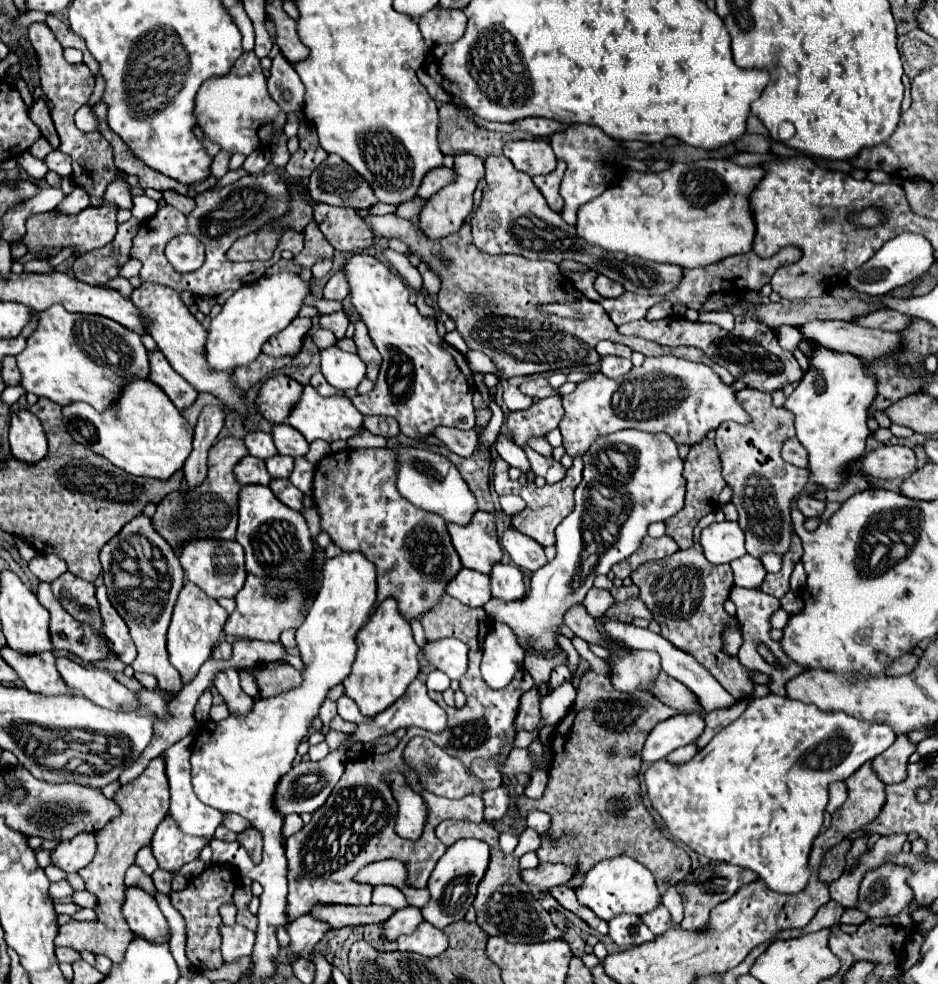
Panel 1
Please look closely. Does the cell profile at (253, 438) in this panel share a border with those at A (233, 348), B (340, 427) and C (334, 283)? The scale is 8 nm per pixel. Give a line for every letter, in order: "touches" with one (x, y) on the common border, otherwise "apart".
A: apart
B: apart
C: apart

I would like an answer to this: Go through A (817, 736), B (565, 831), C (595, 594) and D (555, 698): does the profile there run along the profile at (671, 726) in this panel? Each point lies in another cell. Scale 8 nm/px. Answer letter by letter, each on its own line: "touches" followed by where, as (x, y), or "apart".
A: touches (657, 760)
B: touches (649, 732)
C: apart
D: apart

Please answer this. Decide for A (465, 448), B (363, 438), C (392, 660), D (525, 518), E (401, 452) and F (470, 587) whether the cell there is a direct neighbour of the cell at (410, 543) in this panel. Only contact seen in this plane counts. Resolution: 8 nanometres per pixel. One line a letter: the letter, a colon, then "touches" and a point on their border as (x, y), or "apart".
A: apart
B: touches (367, 447)
C: touches (397, 605)
D: apart
E: touches (406, 497)
F: touches (451, 579)

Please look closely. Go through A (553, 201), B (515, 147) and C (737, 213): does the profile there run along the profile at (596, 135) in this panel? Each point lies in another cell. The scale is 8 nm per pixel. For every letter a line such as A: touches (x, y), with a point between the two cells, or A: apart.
A: touches (560, 183)
B: touches (552, 150)
C: touches (589, 201)

